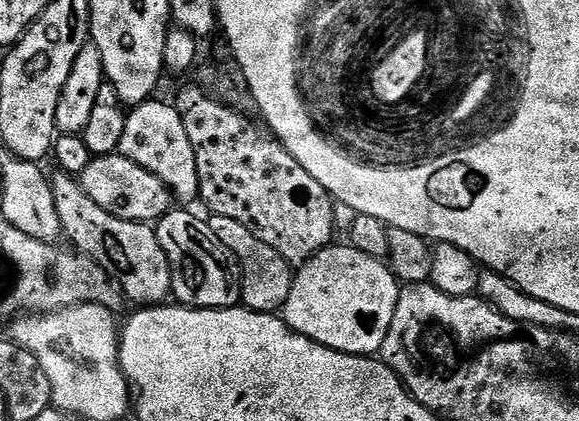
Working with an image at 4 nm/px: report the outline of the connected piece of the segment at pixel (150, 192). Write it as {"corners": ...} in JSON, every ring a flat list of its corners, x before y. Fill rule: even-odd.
{"corners":[[118,153,92,158,90,165,78,176,78,180,85,193,89,193,89,197,97,201,101,209,125,221,154,224,173,207,173,192,158,177,149,173,149,169,141,169,141,165]]}

